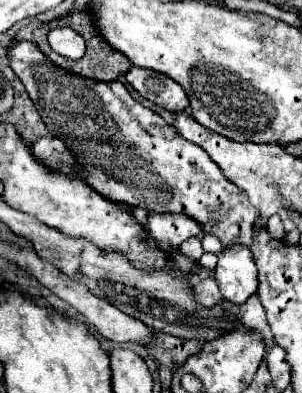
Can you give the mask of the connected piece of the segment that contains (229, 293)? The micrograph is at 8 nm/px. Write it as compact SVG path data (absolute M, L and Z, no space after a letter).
M244 246L224 248L218 256L216 282L222 296L232 304L244 304L258 290L256 266L252 254Z

